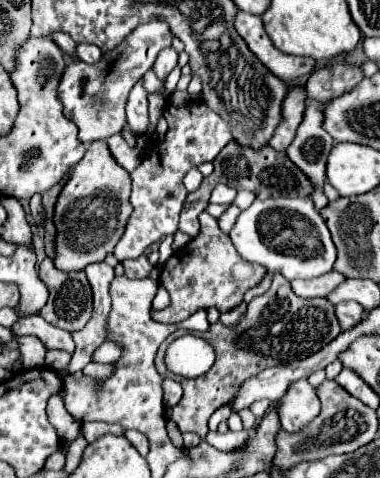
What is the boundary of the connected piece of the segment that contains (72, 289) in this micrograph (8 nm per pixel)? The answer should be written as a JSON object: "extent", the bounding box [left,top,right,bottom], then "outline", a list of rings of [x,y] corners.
{"extent":[39,256,93,332],"outline":[[[47,256],[41,264],[39,264],[39,278],[45,282],[45,286],[49,288],[49,300],[43,306],[43,310],[39,312],[49,324],[67,330],[67,332],[75,332],[85,328],[85,324],[91,318],[93,312],[93,292],[91,292],[91,284],[85,276],[83,270],[79,272],[63,272],[57,270],[53,260]]]}

